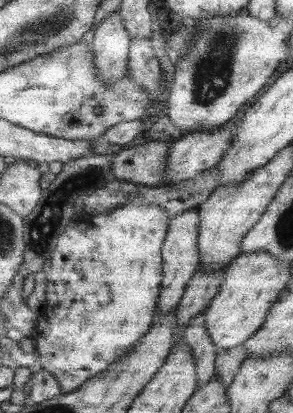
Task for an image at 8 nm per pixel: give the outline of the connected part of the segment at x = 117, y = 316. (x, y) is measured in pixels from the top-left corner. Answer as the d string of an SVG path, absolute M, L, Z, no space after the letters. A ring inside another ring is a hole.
M134 201L108 214L82 214L60 235L50 259L43 265L48 286L39 325L32 338L37 343L43 370L54 375L62 394L80 389L100 371L108 370L151 330L160 305L164 272L162 247L169 226L170 217L161 206Z

